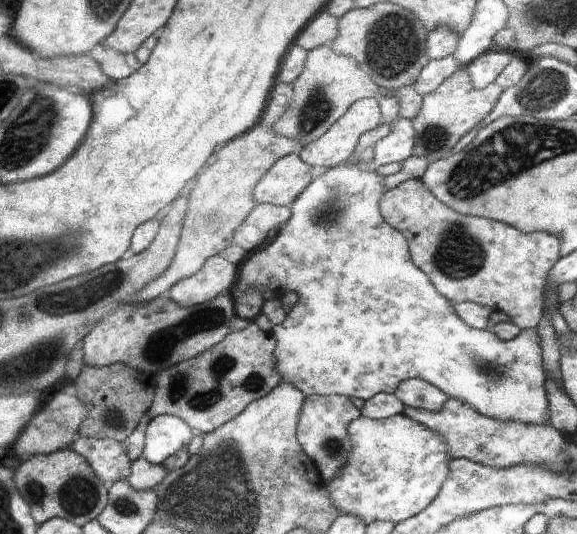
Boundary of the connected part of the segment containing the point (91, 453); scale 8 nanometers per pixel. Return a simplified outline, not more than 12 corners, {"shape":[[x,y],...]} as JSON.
{"shape":[[80,436],[70,448],[104,483],[131,474],[131,459],[114,439]]}

